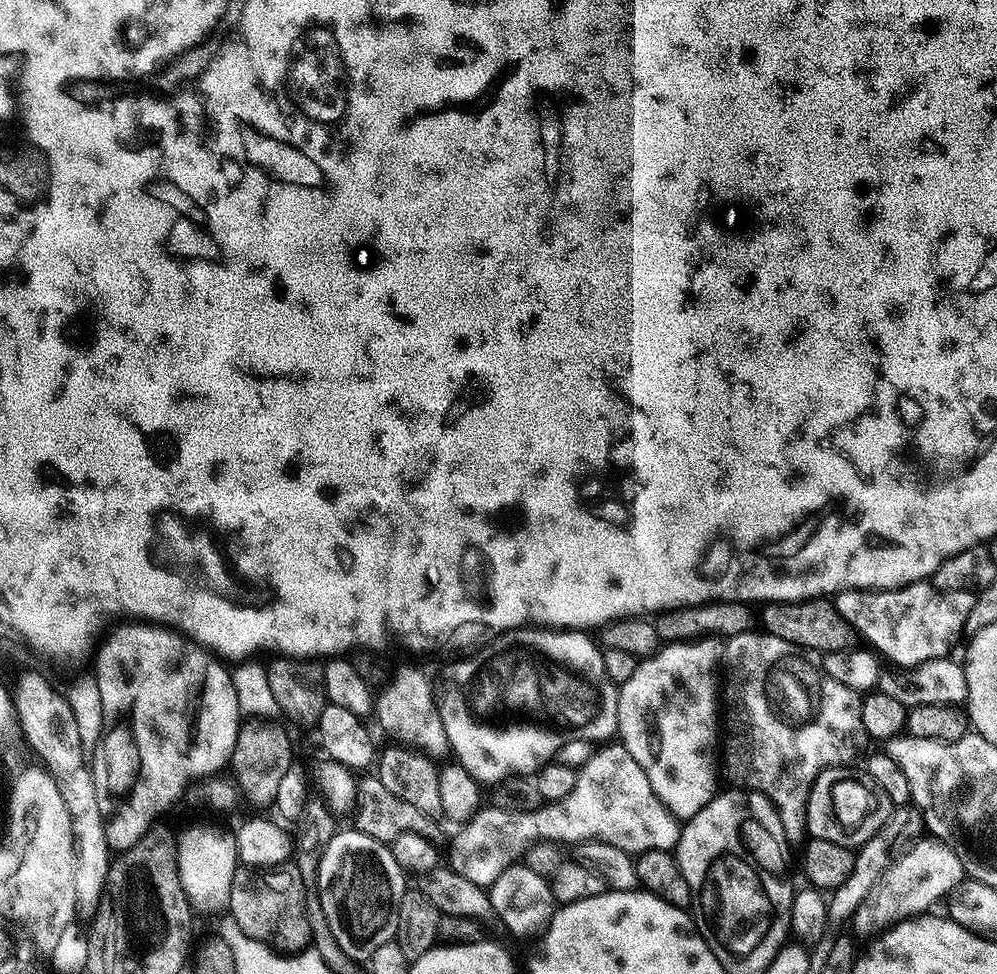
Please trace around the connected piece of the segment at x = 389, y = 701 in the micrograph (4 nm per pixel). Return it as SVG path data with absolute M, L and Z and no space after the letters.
M400 668L391 673L390 679L383 688L379 689L374 700L374 720L380 723L380 728L388 732L389 741L403 746L409 750L415 750L421 756L427 756L433 762L444 762L449 759L450 749L446 730L442 730L442 720L436 710L436 699L434 697L434 684L420 668Z

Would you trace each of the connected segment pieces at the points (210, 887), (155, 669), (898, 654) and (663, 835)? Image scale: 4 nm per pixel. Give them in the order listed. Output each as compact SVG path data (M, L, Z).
M192 824L177 835L176 861L179 864L179 880L188 904L195 913L214 914L228 907L230 886L239 868L235 833L214 824Z
M147 622L121 623L119 626L113 627L103 637L102 643L95 649L95 660L96 669L94 669L94 675L96 678L96 687L94 692L95 695L100 695L98 703L104 710L104 719L102 721L102 741L104 740L104 748L108 752L121 752L124 756L130 755L136 748L136 756L120 756L117 760L100 760L97 764L93 763L91 765L92 779L95 780L97 786L98 806L101 807L101 814L104 816L105 836L109 844L111 844L111 851L119 854L127 850L129 844L141 840L149 828L153 827L159 821L156 819L179 796L183 797L193 784L201 780L207 780L210 776L223 773L229 767L232 755L234 754L234 746L238 742L242 713L238 706L238 694L234 694L234 682L232 681L231 671L227 667L224 669L223 666L225 667L225 665L213 653L209 652L207 648L202 647L201 644L195 644L193 640L188 639L187 636L180 635L179 632L171 628Z
M928 582L883 590L851 588L845 592L837 592L834 597L838 614L842 614L844 621L856 630L857 637L865 645L875 649L885 661L893 660L896 663L893 665L899 666L901 669L918 666L930 659L947 657L951 653L952 643L959 638L960 632L965 631L964 623L970 614L970 606L974 606L975 601L975 595L971 591L939 592Z
M619 742L597 747L576 774L574 790L566 798L544 802L538 810L511 812L491 806L481 807L465 824L459 825L447 863L462 878L470 878L485 890L510 865L523 857L529 846L539 842L559 842L567 846L585 842L609 844L629 854L675 849L681 825L654 794L644 771Z

